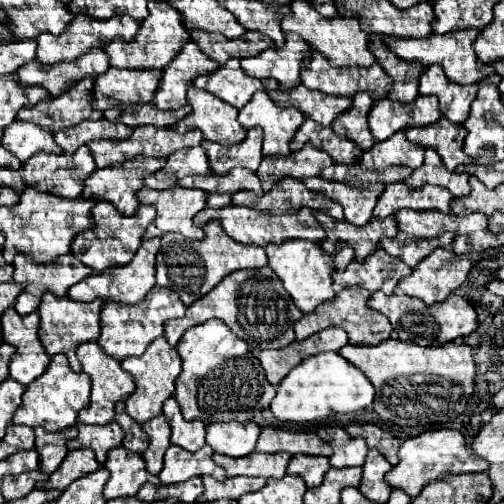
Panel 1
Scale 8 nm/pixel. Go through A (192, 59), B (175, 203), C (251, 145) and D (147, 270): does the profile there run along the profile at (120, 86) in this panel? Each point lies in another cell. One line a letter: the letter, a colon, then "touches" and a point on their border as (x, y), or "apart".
A: touches (157, 85)
B: apart
C: apart
D: apart

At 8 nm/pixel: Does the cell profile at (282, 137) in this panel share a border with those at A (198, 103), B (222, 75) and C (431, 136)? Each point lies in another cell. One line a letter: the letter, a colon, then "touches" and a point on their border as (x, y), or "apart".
A: touches (240, 122)
B: touches (252, 97)
C: apart

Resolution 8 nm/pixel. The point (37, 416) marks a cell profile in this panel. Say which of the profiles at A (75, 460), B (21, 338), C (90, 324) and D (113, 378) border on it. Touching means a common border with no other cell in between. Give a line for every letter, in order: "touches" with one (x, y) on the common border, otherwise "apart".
A: apart
B: touches (42, 374)
C: touches (68, 362)
D: touches (89, 395)

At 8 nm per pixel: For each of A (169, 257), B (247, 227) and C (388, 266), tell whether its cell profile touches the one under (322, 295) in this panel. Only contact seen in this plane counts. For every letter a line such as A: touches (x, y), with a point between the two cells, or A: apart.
A: touches (266, 255)
B: touches (292, 238)
C: touches (339, 268)

